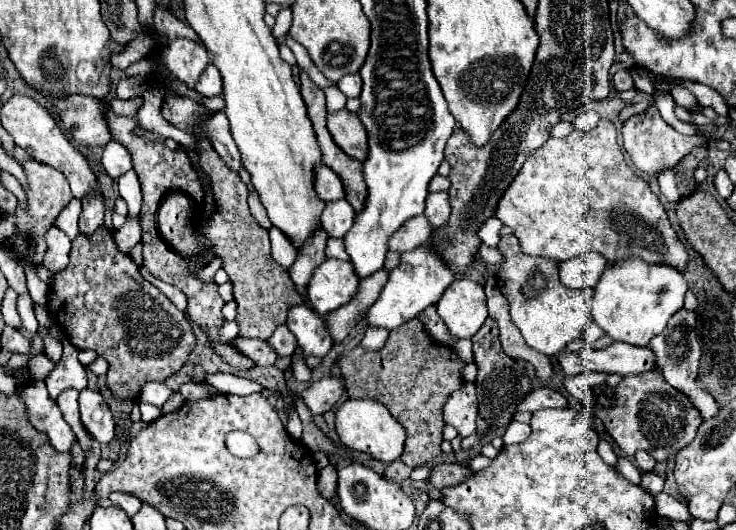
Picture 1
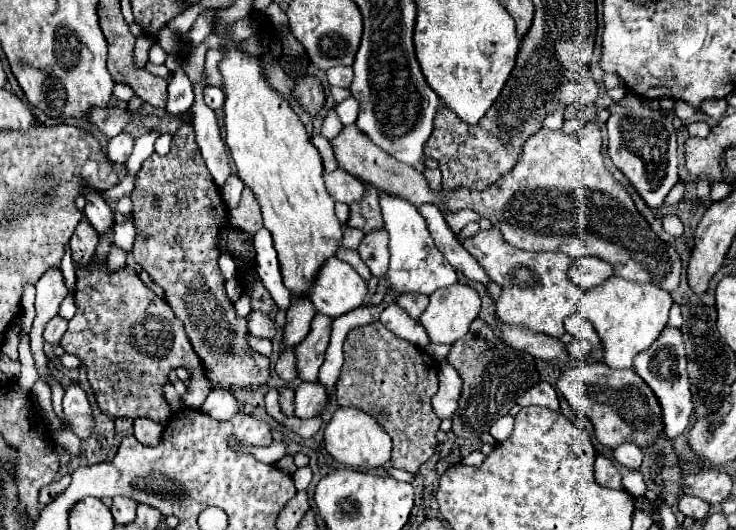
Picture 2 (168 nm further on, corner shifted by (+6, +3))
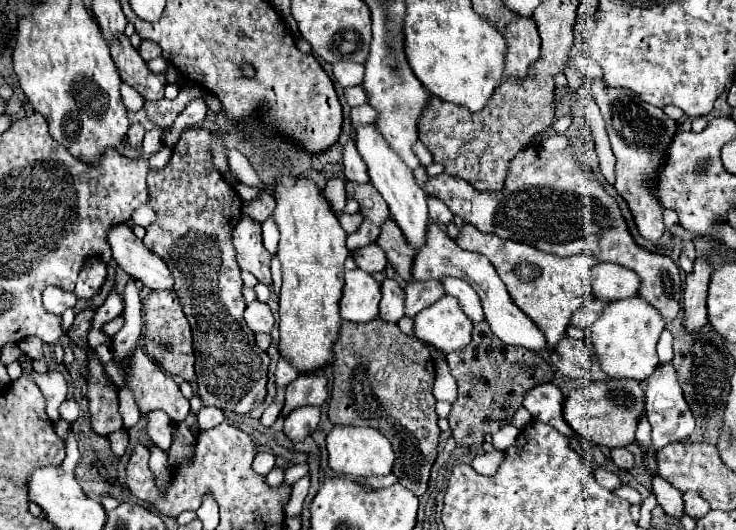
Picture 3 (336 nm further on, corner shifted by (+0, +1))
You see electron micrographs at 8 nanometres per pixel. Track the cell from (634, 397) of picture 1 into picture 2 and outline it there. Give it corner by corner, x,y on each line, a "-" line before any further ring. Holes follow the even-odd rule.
584,363
564,371
556,387
580,417
592,421
598,441
608,449
616,449
622,443
634,443
642,449
652,447
664,431
662,405
634,369
612,369
606,363

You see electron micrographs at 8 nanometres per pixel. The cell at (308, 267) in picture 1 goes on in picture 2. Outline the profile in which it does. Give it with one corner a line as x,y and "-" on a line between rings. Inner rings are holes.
296,297
286,313
288,323
284,331
284,345
298,345
310,331
310,323
316,315
316,309
308,297

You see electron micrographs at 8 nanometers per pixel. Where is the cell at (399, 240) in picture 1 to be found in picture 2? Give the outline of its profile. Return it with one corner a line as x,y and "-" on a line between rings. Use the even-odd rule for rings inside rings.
386,227
368,233
362,239
358,253
360,253
362,261
370,267
372,275
384,277
384,273
388,269
388,231
386,231

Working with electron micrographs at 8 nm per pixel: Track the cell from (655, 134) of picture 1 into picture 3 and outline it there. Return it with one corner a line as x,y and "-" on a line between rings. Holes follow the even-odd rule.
592,79
590,85
594,91
596,103
602,111
602,117
606,121
606,133
608,133
612,151
618,159
614,187
618,195
628,203
628,209
632,211
638,233
648,241
656,241
664,235
666,229
662,223
664,209
658,207
658,201
654,199
654,175
658,167
662,167
664,163
666,147
670,145
672,135
678,131
676,121
664,115
662,109
644,103
634,91
626,87
608,87
602,79

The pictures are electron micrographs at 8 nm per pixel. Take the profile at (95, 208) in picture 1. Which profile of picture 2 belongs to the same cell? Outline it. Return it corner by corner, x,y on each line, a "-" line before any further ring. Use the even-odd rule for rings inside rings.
84,217
72,239
70,239
70,249
72,249
72,261
78,263
78,265
86,265
92,257
94,257
94,251
96,251
96,243
98,243
98,233
96,229
90,225
90,221

